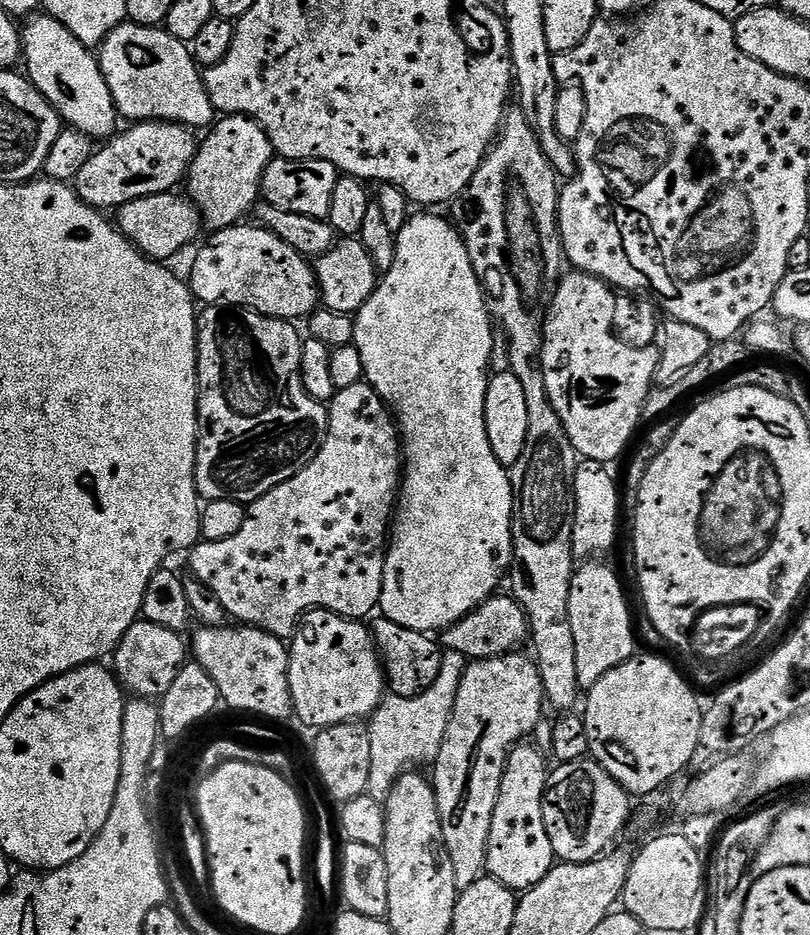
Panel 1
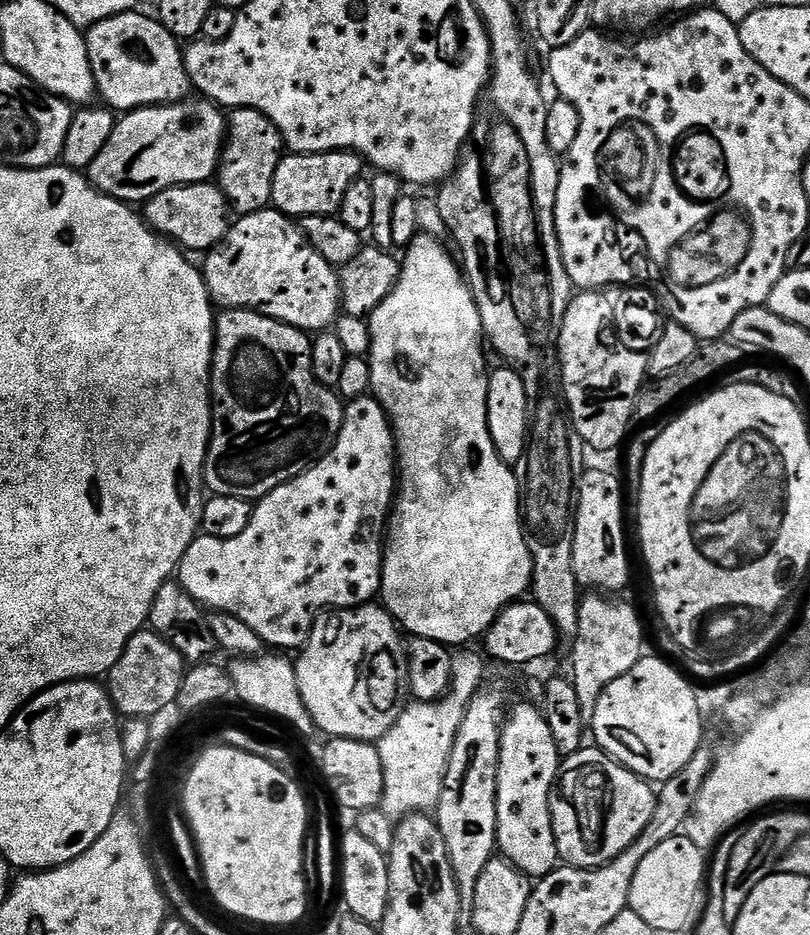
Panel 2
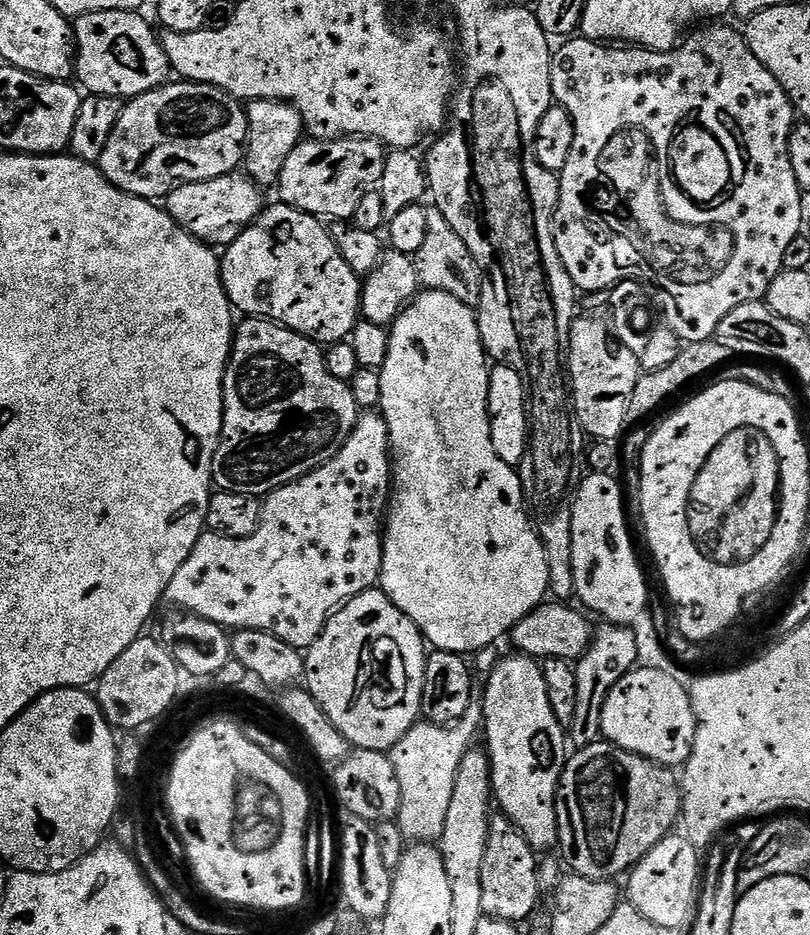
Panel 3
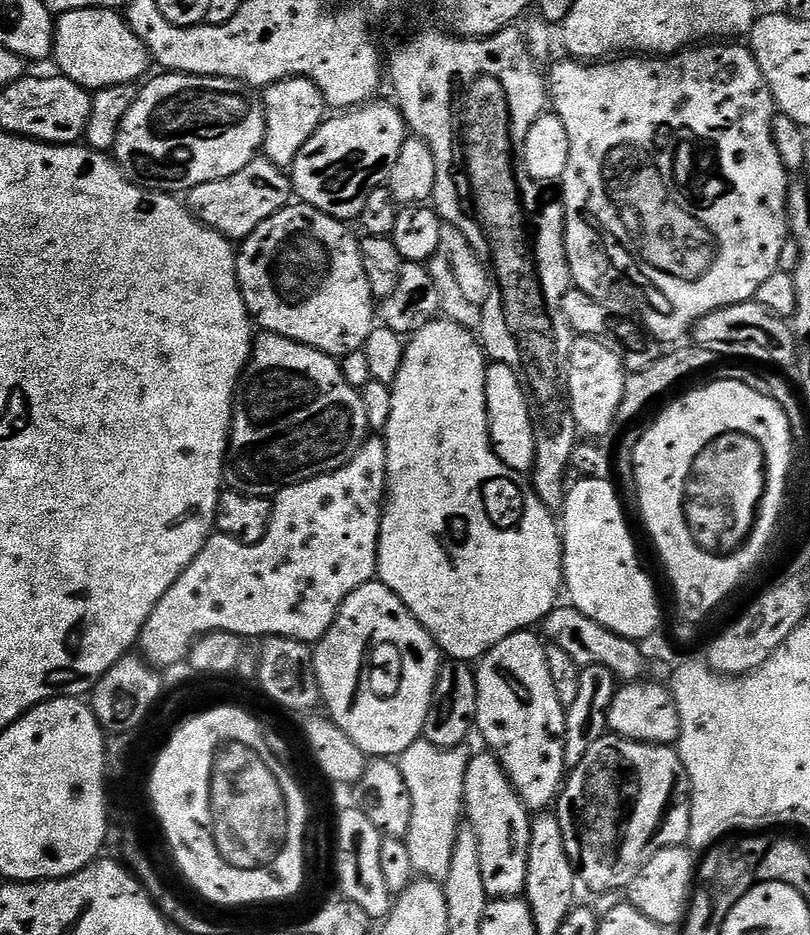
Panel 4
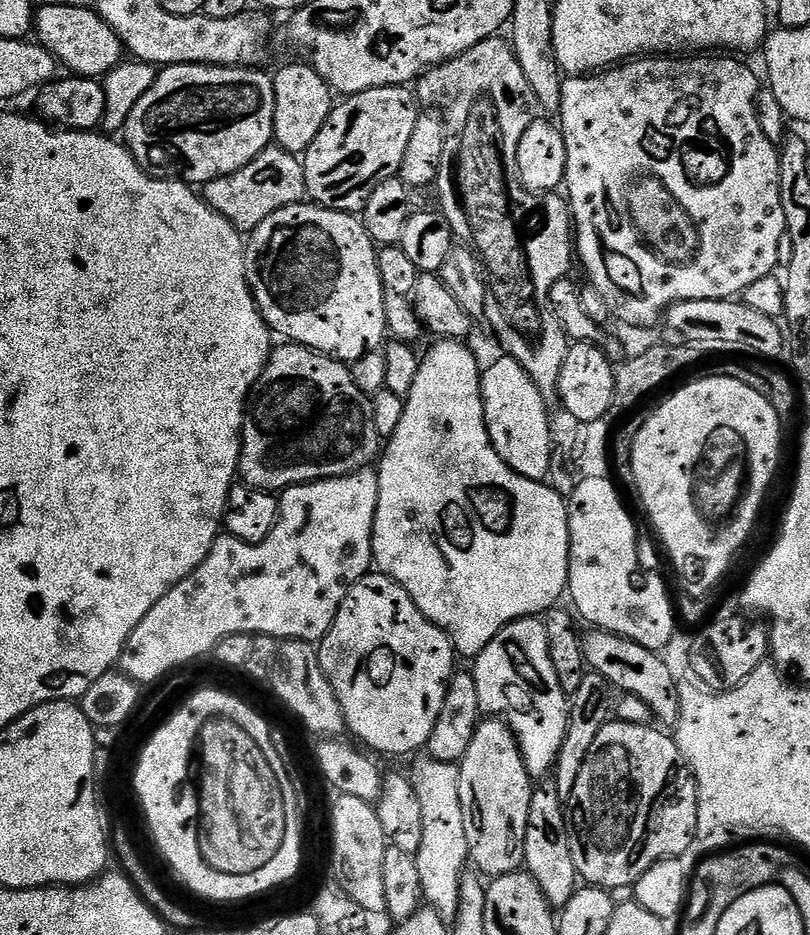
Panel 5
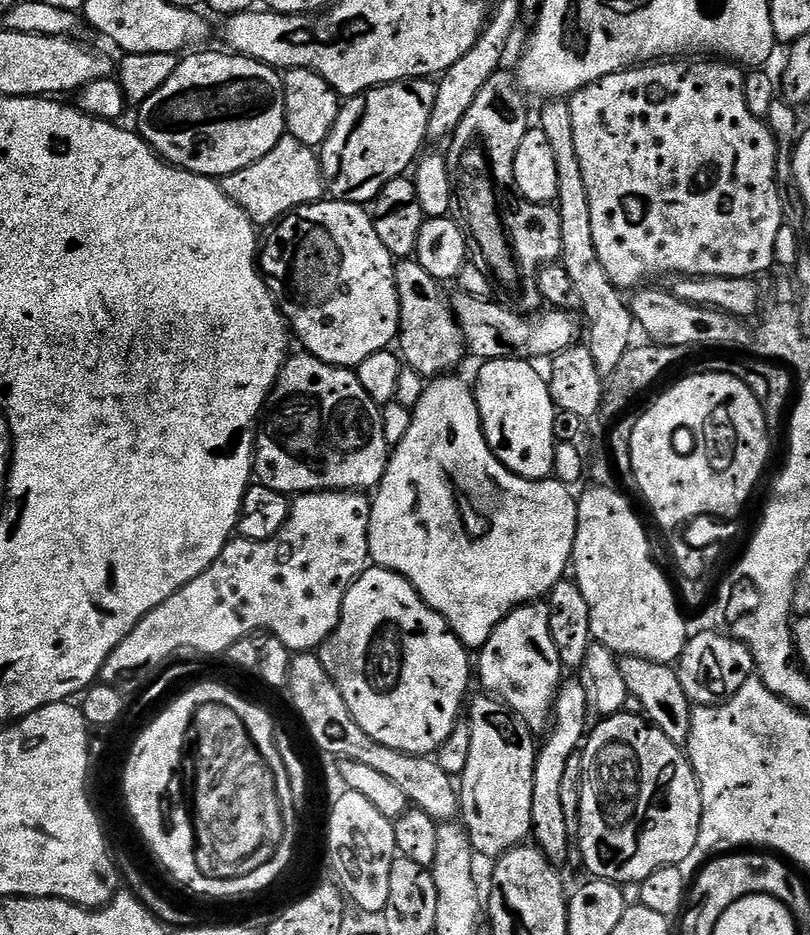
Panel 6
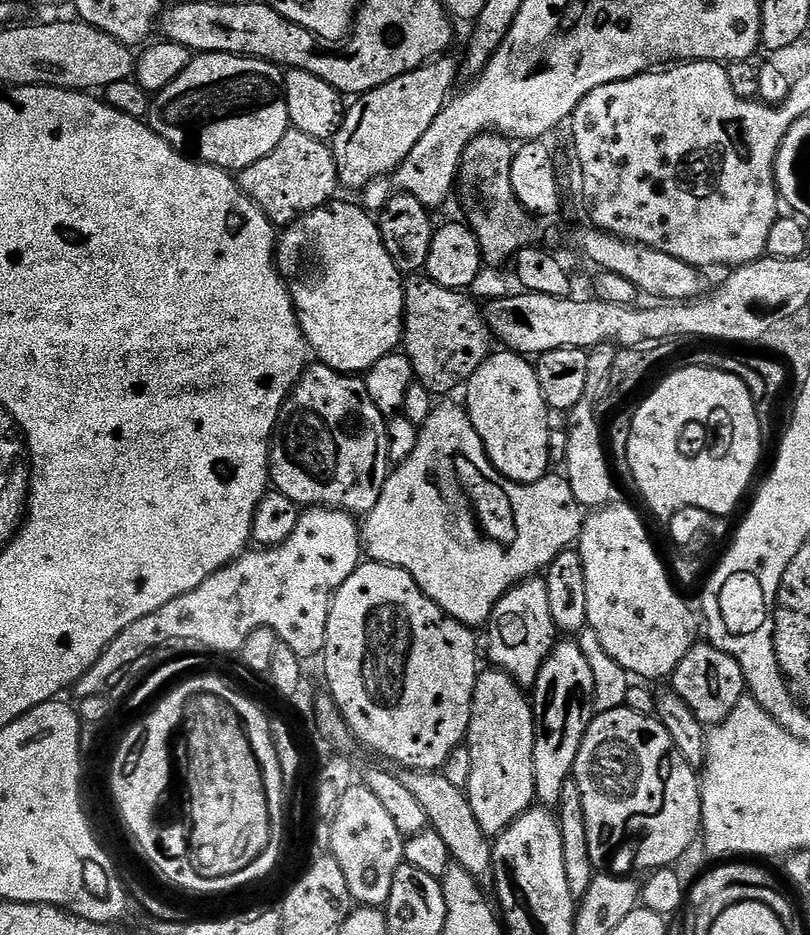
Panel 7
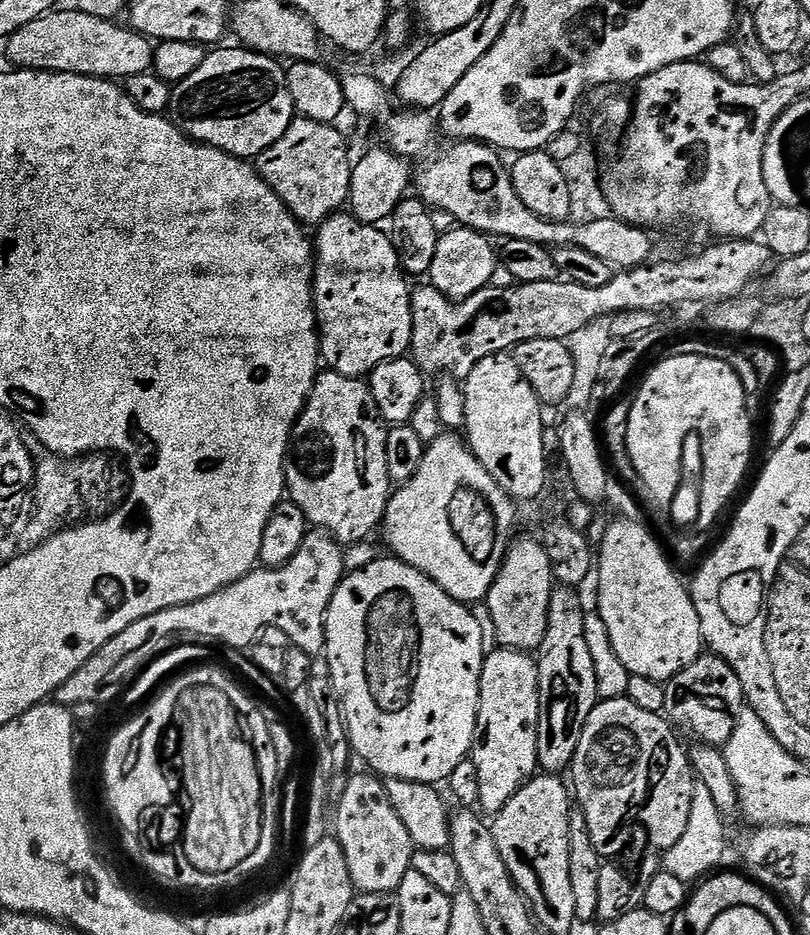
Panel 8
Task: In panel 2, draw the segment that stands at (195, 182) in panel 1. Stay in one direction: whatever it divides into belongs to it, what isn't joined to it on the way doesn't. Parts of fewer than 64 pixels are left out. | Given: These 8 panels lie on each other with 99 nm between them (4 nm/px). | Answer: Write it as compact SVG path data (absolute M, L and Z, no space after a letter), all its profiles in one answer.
M253 108L231 109L226 120L224 151L220 153L218 183L237 217L261 212L271 205L274 170L278 170L285 152L282 134L266 114Z

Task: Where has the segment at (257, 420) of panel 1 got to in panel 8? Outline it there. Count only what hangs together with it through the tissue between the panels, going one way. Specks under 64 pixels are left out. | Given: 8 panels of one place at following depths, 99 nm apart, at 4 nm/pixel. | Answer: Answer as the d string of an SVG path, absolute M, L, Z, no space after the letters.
M324 370L319 373L314 382L314 386L308 395L306 406L302 410L300 417L296 419L296 425L292 431L292 442L288 446L288 460L284 464L284 486L286 489L287 499L293 500L298 506L298 510L302 510L302 514L306 514L309 525L313 529L328 533L337 544L341 546L351 546L369 539L368 536L372 531L381 527L384 512L388 509L388 501L390 493L393 491L394 485L392 479L388 476L386 470L386 438L388 437L388 428L380 418L380 411L374 402L374 398L370 394L367 383L363 379L354 376L343 376L331 370Z

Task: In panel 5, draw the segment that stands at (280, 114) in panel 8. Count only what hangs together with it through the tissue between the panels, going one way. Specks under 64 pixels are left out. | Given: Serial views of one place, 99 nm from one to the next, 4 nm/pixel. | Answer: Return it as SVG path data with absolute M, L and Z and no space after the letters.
M169 64L161 67L157 71L154 86L150 86L150 90L146 90L146 94L142 94L138 106L134 106L130 118L124 123L123 143L132 151L133 158L138 161L145 172L155 174L160 178L182 180L193 186L203 186L214 178L234 174L234 170L242 170L242 166L246 166L254 158L258 158L262 149L269 147L274 140L272 134L274 130L274 82L269 73L259 72L258 69L259 67L256 66L229 66L227 64Z

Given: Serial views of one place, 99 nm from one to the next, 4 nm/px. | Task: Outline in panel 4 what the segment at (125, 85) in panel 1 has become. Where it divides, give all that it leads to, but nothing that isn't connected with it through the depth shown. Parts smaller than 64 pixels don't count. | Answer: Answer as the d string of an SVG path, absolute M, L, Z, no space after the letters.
M117 9L70 10L59 13L54 23L56 36L52 39L51 59L56 60L60 67L57 68L59 75L65 76L79 88L95 90L115 84L136 84L149 75L148 47L138 38L138 34L134 34L134 30L130 30L128 21Z

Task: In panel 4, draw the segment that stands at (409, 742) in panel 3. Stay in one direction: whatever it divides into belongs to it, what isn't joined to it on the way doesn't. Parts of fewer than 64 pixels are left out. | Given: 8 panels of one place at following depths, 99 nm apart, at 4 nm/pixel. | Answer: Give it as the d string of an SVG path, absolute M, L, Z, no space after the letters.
M415 740L398 758L400 773L410 790L412 813L406 837L417 877L443 882L450 874L456 836L464 816L464 783L470 759L467 747L439 748L429 740Z

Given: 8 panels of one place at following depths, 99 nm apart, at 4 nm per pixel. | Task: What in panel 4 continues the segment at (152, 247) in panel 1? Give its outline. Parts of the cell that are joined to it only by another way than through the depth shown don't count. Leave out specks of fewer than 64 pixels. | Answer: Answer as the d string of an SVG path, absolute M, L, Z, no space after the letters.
M257 158L242 166L238 174L230 174L230 178L194 186L187 193L186 203L189 212L206 227L213 228L227 240L242 242L250 234L254 234L254 230L258 230L258 226L262 226L266 218L287 208L293 196L291 175L274 162Z

